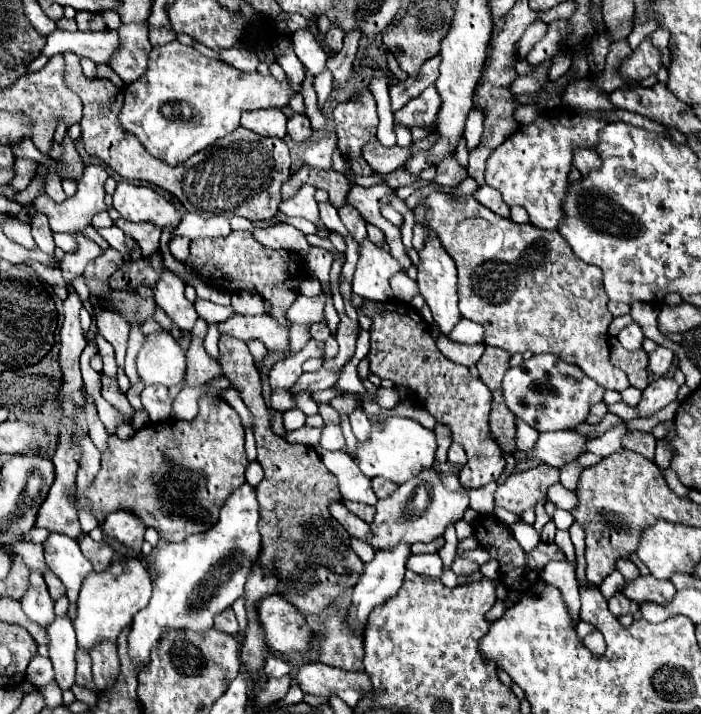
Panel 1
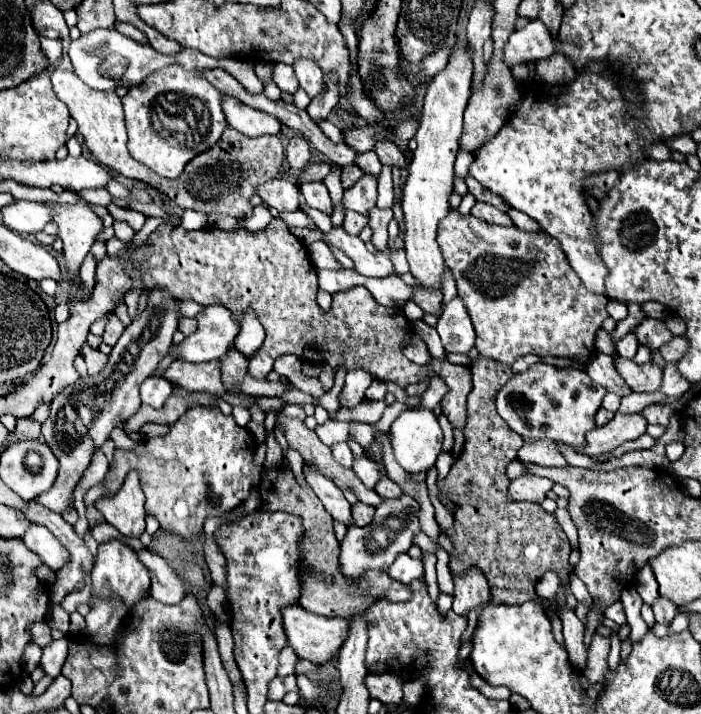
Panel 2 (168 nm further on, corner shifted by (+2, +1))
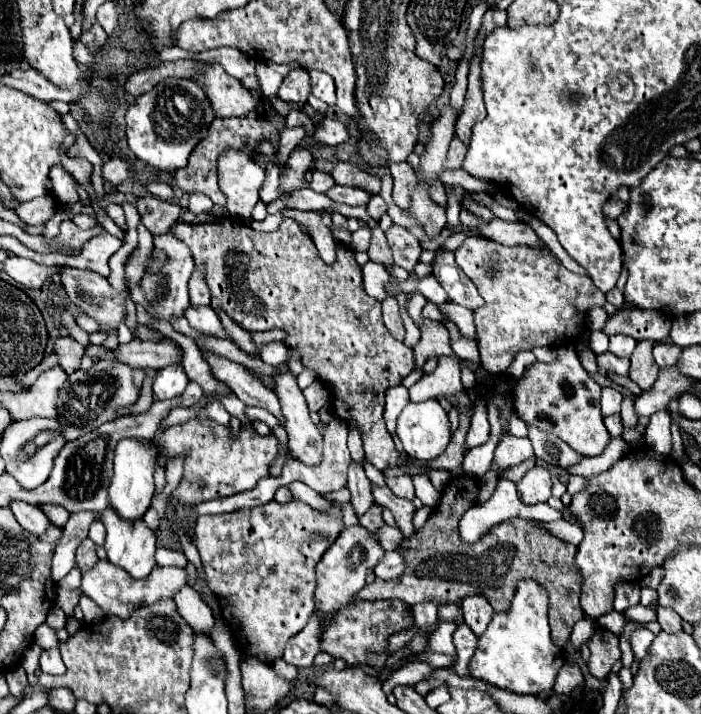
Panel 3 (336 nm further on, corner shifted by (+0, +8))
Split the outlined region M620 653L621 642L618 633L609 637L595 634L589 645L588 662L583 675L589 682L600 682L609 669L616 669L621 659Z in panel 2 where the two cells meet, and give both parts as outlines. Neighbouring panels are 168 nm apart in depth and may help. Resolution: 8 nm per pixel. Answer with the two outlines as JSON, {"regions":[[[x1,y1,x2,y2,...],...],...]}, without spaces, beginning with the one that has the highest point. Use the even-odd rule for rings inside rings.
{"regions":[[[618,633,616,635,610,635,611,639,611,649,609,651,609,669,616,669,616,666,618,666,618,663,620,662,621,656,621,642,620,637,618,637]],[[595,634,592,637,588,649,588,662,583,671,583,675,589,682,600,682,604,679,605,673,609,671,609,651,611,649,610,637,603,637]]]}

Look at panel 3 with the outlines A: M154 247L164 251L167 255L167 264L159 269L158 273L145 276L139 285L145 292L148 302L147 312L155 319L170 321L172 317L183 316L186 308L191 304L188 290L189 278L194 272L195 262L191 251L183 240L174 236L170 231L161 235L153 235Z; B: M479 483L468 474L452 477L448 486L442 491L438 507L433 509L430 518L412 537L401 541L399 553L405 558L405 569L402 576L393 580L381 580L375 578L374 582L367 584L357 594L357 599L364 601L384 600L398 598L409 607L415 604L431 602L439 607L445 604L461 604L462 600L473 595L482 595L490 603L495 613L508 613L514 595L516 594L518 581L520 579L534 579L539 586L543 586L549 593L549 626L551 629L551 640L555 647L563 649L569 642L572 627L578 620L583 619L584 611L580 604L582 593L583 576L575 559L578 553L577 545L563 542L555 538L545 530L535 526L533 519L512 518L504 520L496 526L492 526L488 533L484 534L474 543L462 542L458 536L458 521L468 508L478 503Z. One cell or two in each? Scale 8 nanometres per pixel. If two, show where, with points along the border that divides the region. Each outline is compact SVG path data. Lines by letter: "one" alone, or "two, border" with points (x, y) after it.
A: one
B: one

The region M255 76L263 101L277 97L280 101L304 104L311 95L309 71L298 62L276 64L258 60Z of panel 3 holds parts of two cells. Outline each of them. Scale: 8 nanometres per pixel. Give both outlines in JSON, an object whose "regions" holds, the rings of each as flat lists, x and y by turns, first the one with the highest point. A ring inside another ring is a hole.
{"regions":[[[258,60,255,76,259,83,259,94,263,101,275,97,282,81,290,71,303,70,298,62,287,62,287,64,276,64]],[[307,70,290,71,285,76,275,97,280,101,304,104,311,95,310,75]]]}

